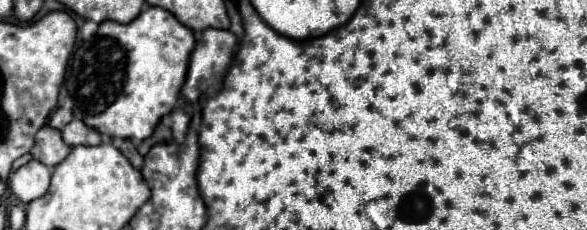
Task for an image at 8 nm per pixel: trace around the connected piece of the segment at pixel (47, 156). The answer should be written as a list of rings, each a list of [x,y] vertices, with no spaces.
[[[46,125],[36,133],[36,143],[30,153],[36,161],[44,163],[46,167],[56,167],[60,161],[64,161],[64,157],[68,157],[70,147],[62,141],[58,129]]]

